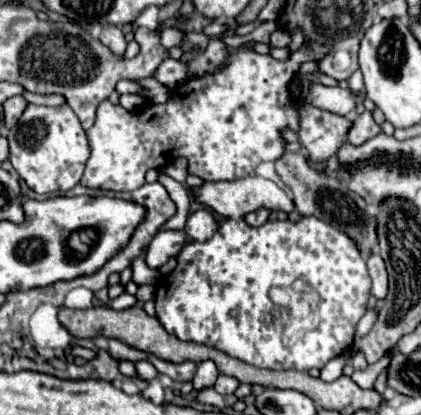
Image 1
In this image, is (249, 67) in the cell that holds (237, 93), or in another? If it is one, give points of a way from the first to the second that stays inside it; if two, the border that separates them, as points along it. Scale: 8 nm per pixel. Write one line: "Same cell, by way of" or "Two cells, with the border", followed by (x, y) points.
Same cell, by way of (244, 80)

